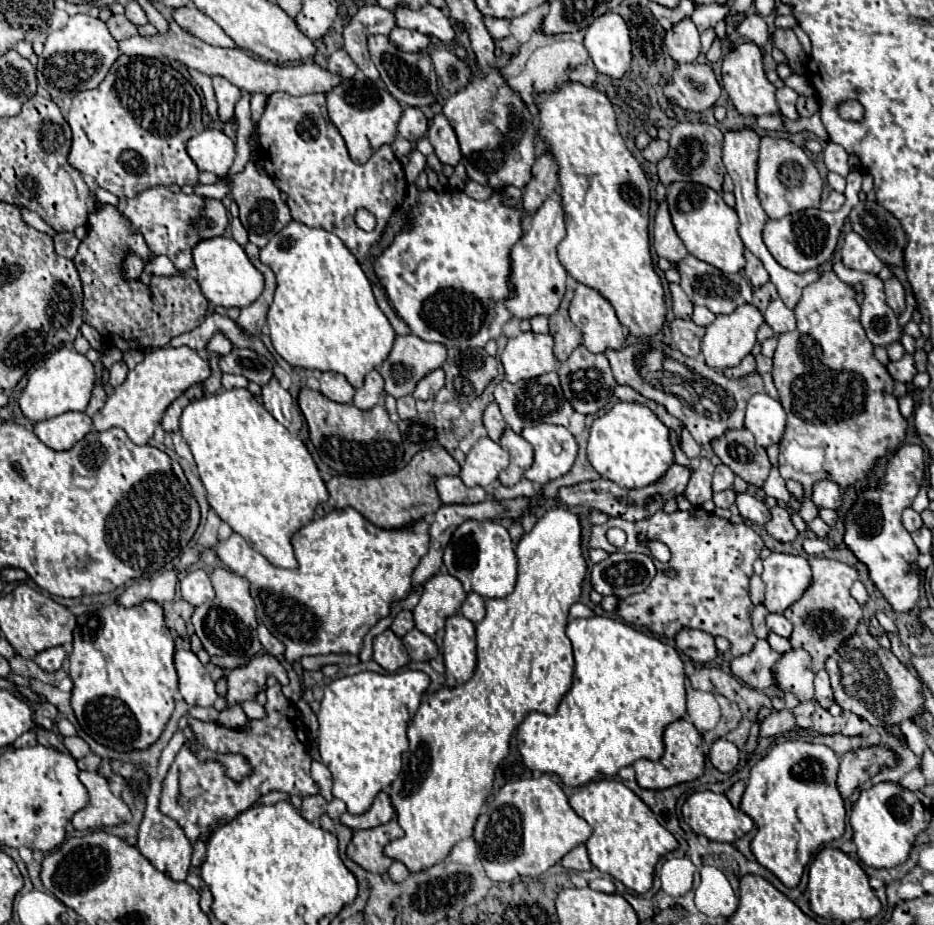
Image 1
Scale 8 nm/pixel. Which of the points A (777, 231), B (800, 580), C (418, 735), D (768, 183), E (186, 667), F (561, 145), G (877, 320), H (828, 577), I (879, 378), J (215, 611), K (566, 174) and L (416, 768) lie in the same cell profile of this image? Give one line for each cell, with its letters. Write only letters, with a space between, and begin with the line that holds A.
A
B
C L
D
E
F K
G
H
I
J

